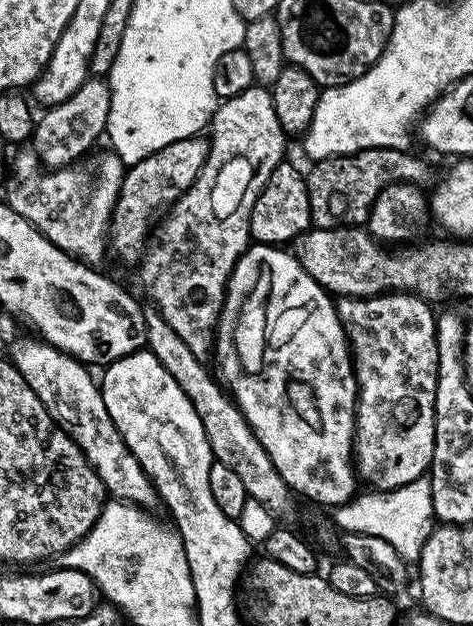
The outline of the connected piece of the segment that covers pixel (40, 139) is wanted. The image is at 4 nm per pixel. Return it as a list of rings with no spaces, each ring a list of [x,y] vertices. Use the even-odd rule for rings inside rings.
[[[87,79],[80,91],[72,95],[72,99],[64,99],[64,103],[49,106],[43,112],[46,114],[43,117],[41,114],[34,126],[32,149],[38,154],[39,162],[47,170],[63,169],[65,165],[77,162],[83,155],[89,154],[95,148],[93,145],[97,143],[98,137],[100,141],[105,134],[109,110],[110,87],[102,79]]]

